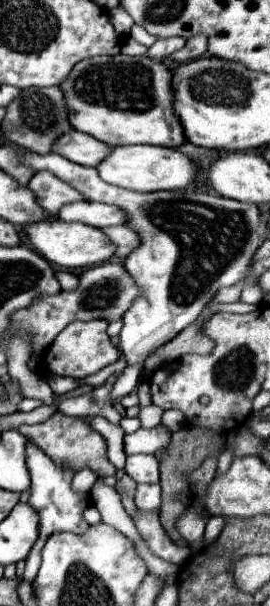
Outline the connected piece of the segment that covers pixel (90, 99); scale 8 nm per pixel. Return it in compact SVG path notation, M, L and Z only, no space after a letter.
M114 55L114 57L92 57L84 59L74 67L70 79L60 85L66 91L66 103L70 103L70 111L74 111L74 129L94 135L104 143L130 145L130 141L146 141L148 145L162 145L162 147L180 147L186 141L184 127L180 119L174 115L174 89L172 89L172 71L150 57L128 57L128 55Z

